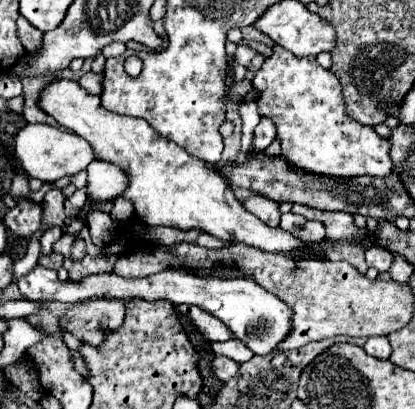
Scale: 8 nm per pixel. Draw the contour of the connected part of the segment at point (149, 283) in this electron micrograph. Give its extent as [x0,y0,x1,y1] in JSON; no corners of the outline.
[17,266,291,354]

